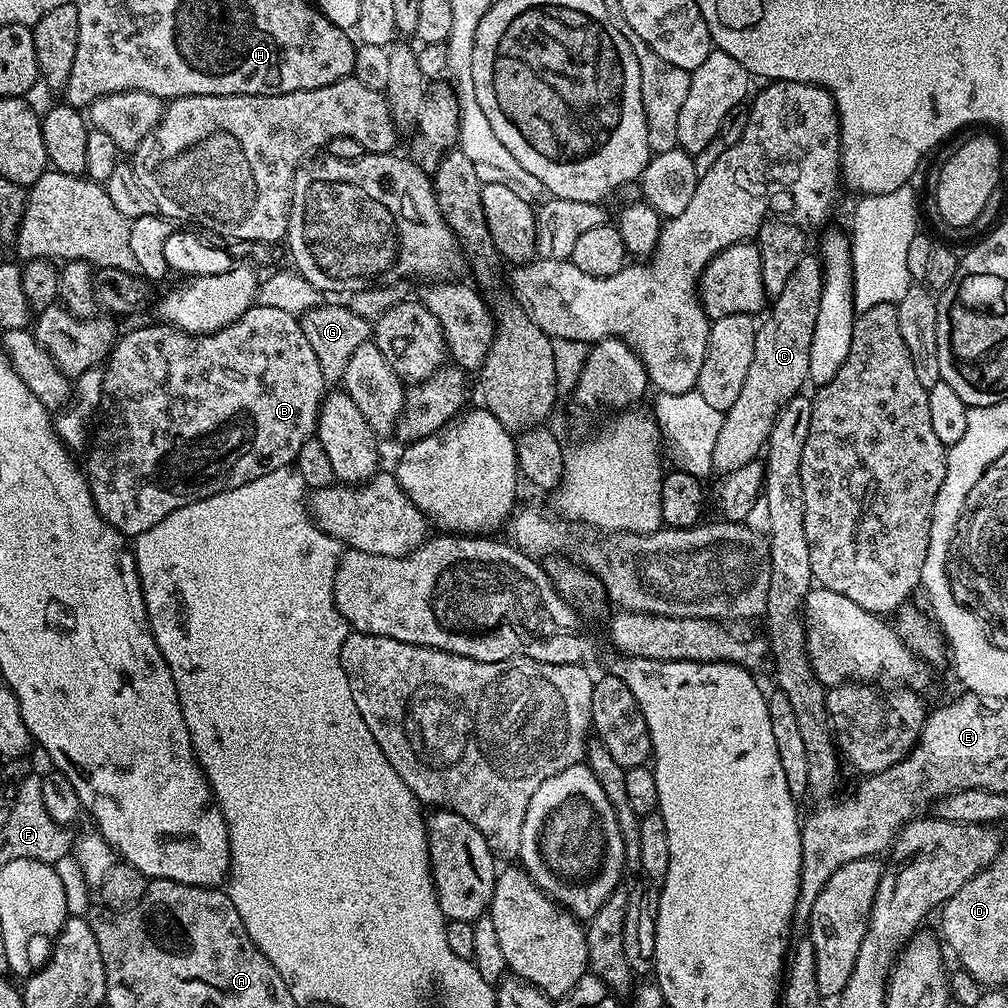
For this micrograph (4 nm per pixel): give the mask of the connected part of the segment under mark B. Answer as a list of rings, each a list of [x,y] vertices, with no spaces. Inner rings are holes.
[[[253,303],[239,318],[230,322],[217,332],[184,332],[181,328],[174,328],[171,324],[155,322],[145,328],[136,328],[119,337],[108,353],[102,371],[102,388],[100,390],[100,421],[96,424],[96,433],[92,436],[92,445],[88,448],[88,464],[86,475],[88,489],[94,500],[98,514],[114,530],[118,530],[125,538],[141,536],[150,530],[162,518],[166,518],[174,510],[196,500],[204,499],[206,494],[222,492],[225,488],[237,488],[254,478],[268,476],[270,470],[289,467],[295,461],[302,442],[313,439],[316,431],[316,419],[320,413],[320,403],[326,395],[326,381],[322,374],[322,366],[318,362],[318,354],[306,342],[306,334],[302,334],[300,321],[295,315],[284,310],[276,310],[271,306]]]

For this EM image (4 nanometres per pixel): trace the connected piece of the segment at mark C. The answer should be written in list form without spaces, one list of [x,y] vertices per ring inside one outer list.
[[[805,254],[786,281],[786,290],[775,297],[772,313],[770,308],[763,317],[765,320],[759,321],[754,338],[754,362],[750,362],[742,394],[738,394],[734,406],[723,413],[724,421],[714,444],[712,467],[717,473],[736,471],[757,459],[765,451],[768,435],[780,411],[801,395],[803,384],[809,383],[812,335],[818,322],[823,285],[824,265],[819,255]]]

